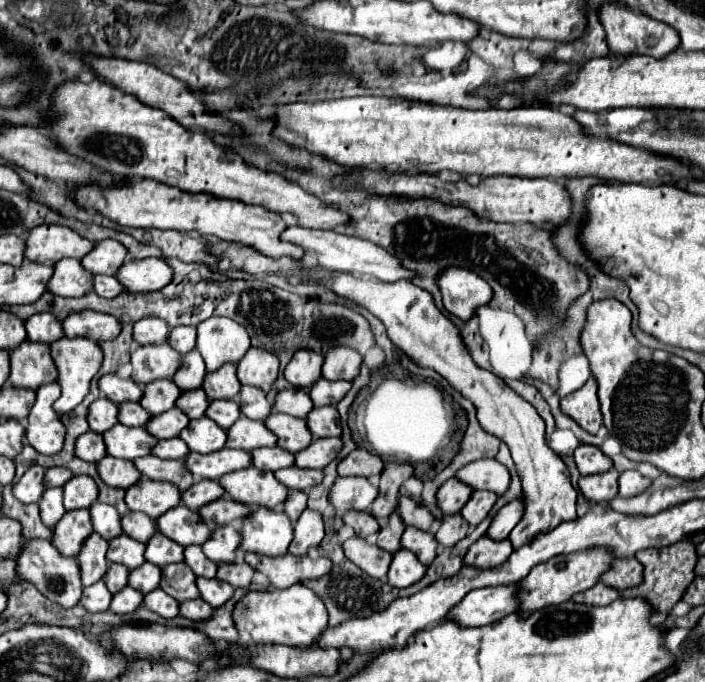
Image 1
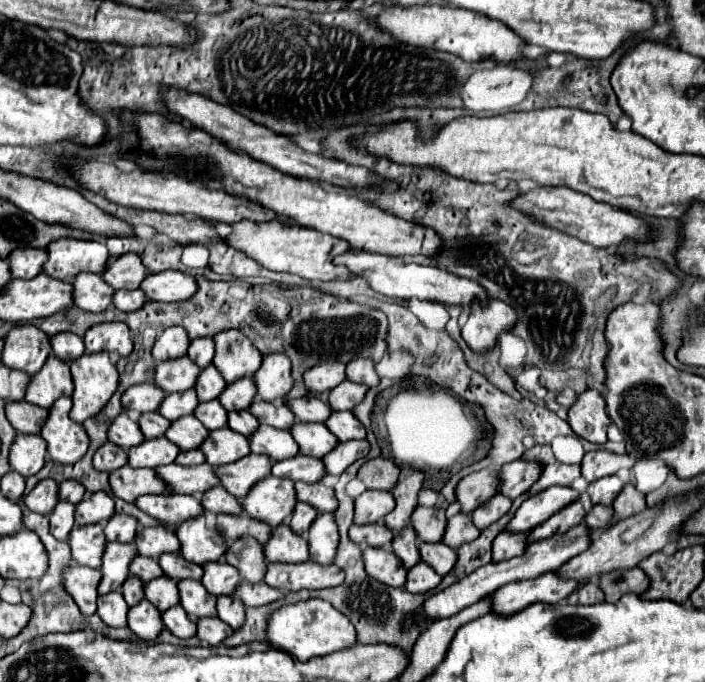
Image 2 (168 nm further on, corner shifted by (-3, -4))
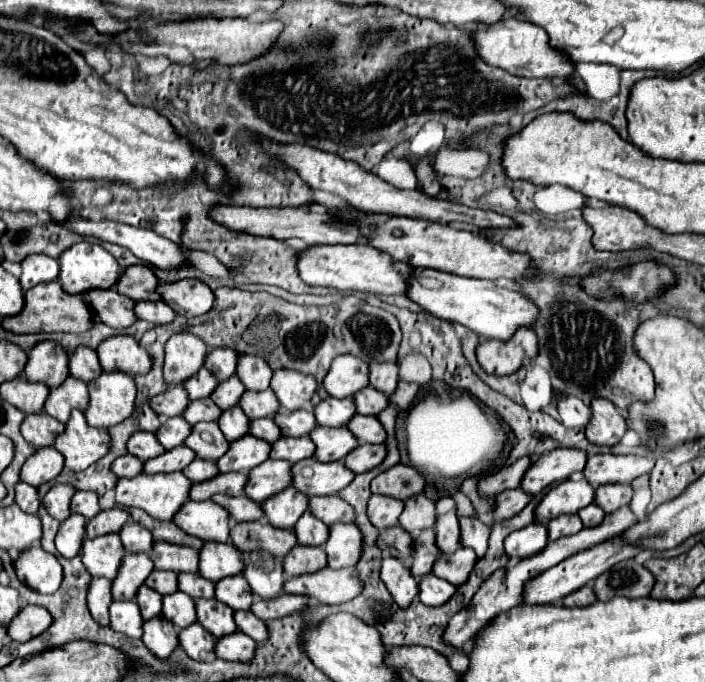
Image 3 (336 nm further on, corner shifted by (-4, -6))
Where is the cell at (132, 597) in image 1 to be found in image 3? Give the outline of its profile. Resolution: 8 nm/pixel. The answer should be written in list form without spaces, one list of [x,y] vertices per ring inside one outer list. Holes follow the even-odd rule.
[[[166,617],[146,621],[142,641],[160,661],[166,661],[170,657],[170,653],[180,645],[178,631]]]

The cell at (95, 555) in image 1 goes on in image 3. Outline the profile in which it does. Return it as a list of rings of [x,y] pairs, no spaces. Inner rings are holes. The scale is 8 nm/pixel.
[[[128,553],[122,571],[118,571],[118,579],[114,579],[112,593],[116,601],[134,601],[138,589],[144,585],[144,581],[154,571],[150,555],[132,555]]]

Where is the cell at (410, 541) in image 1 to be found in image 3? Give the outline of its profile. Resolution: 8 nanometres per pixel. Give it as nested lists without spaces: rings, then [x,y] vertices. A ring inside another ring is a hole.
[[[462,547],[454,555],[442,553],[442,559],[438,559],[438,563],[434,565],[434,573],[458,587],[458,585],[466,583],[476,561],[478,561],[476,553],[468,547]]]

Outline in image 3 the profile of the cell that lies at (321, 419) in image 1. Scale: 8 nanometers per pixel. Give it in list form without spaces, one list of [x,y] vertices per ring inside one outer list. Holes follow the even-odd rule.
[[[356,415],[354,421],[348,423],[348,429],[354,431],[354,435],[358,435],[360,443],[384,443],[386,441],[386,431],[382,427],[382,423],[378,421],[378,417],[370,415]]]

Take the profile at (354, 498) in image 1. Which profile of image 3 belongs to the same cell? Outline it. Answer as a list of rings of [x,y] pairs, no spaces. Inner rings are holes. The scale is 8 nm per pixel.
[[[372,495],[368,503],[368,519],[376,529],[388,529],[398,525],[398,517],[404,509],[404,503],[398,499],[386,499],[384,495]]]

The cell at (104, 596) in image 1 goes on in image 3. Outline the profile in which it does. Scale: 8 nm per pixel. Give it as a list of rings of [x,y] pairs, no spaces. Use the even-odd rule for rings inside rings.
[[[118,603],[110,605],[110,627],[118,633],[124,633],[132,639],[142,639],[144,619],[140,615],[138,603]]]

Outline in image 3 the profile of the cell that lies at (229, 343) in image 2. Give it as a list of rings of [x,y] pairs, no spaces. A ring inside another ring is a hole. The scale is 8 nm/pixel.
[[[242,355],[242,359],[238,359],[238,379],[242,379],[248,391],[268,389],[272,373],[274,371],[268,367],[268,363],[262,357]]]

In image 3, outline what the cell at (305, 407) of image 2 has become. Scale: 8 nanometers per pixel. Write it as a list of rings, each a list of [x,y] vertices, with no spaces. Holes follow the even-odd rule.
[[[328,397],[326,401],[320,401],[320,405],[314,407],[314,413],[318,423],[324,427],[344,427],[356,415],[356,403],[352,397]]]

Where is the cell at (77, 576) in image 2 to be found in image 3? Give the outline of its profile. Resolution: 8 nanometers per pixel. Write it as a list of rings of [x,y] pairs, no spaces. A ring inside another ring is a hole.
[[[92,579],[90,585],[90,595],[88,595],[88,607],[92,617],[108,627],[110,625],[110,615],[108,615],[108,607],[114,601],[112,597],[112,581],[110,579]]]

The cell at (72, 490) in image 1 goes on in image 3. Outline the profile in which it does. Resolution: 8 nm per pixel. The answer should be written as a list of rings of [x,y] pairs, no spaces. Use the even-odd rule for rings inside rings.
[[[112,507],[86,523],[86,535],[94,539],[108,533],[120,533],[120,529],[128,523],[128,519],[130,519],[130,513],[126,509]]]

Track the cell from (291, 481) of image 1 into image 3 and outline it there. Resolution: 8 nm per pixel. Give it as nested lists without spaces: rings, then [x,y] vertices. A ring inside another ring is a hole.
[[[338,495],[334,497],[310,497],[310,513],[324,521],[326,525],[332,523],[354,523],[354,509],[340,499]]]

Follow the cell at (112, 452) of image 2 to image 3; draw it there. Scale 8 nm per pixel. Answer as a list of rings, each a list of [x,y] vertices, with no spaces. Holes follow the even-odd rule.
[[[124,455],[122,459],[114,461],[114,473],[118,477],[132,479],[132,477],[138,477],[142,471],[144,471],[144,463],[134,455]]]

